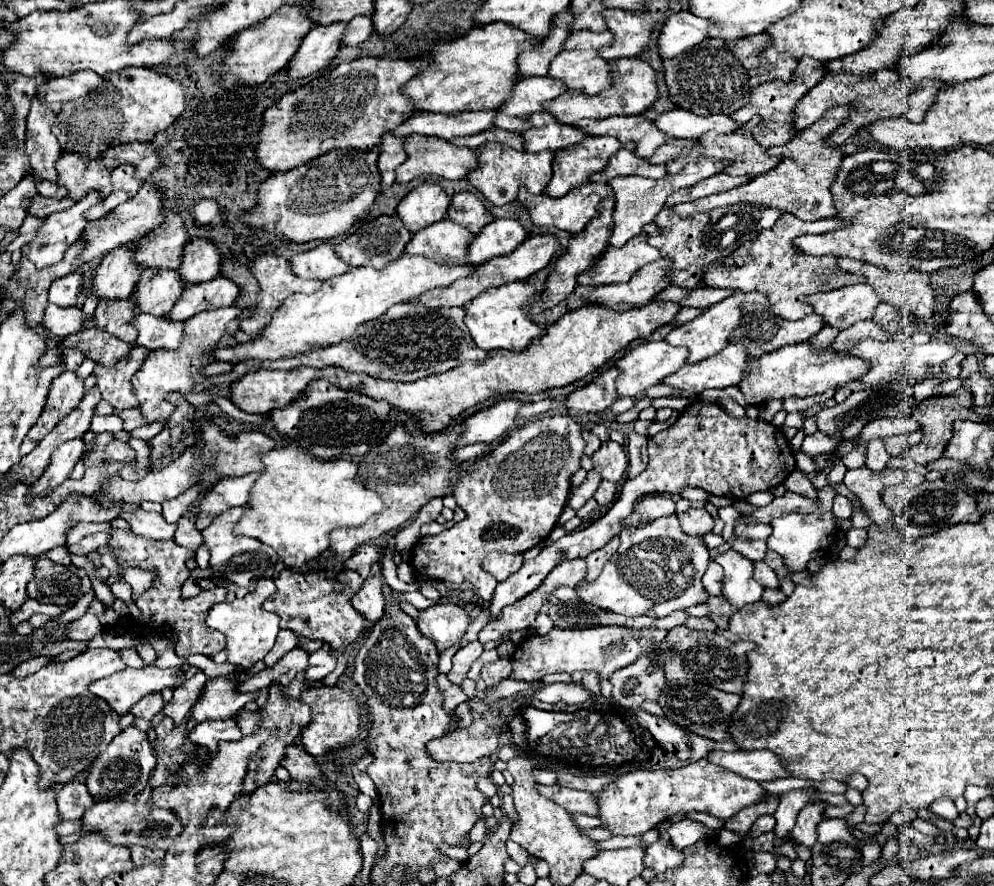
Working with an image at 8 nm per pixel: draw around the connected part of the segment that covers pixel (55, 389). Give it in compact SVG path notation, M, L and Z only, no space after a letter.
M65 371L49 387L49 397L47 397L47 407L43 415L37 419L35 427L27 433L21 455L31 453L39 441L57 425L65 415L69 415L79 401L83 399L83 379L79 379L73 371Z

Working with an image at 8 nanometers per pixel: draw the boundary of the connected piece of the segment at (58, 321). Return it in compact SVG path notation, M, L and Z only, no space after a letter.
M47 303L45 307L45 321L43 321L43 327L63 339L71 333L77 333L81 331L83 327L83 311L77 309L77 307L55 307L53 303Z

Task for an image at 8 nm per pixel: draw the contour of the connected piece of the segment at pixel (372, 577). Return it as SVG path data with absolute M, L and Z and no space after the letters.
M373 565L369 577L363 581L361 589L351 597L351 605L365 621L379 621L383 617L385 595L383 595L383 579L381 567Z

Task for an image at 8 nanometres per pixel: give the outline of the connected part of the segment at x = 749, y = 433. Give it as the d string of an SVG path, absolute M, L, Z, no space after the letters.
M695 399L689 403L687 409L683 409L681 417L669 429L649 439L647 469L635 479L625 481L619 499L601 519L593 521L589 527L581 531L565 533L559 541L543 547L535 559L523 563L523 567L515 575L507 577L497 585L489 607L491 617L499 615L503 607L519 601L523 595L537 589L543 583L543 579L551 573L551 569L557 567L557 563L561 563L563 559L587 557L589 553L601 549L611 537L619 535L623 529L623 519L633 511L637 499L649 493L679 495L681 487L691 485L711 495L745 499L751 493L769 491L771 487L783 483L783 479L793 469L795 469L795 459L791 455L789 443L785 441L785 437L775 425L749 417L737 419L727 415L723 407L719 407L717 403Z

